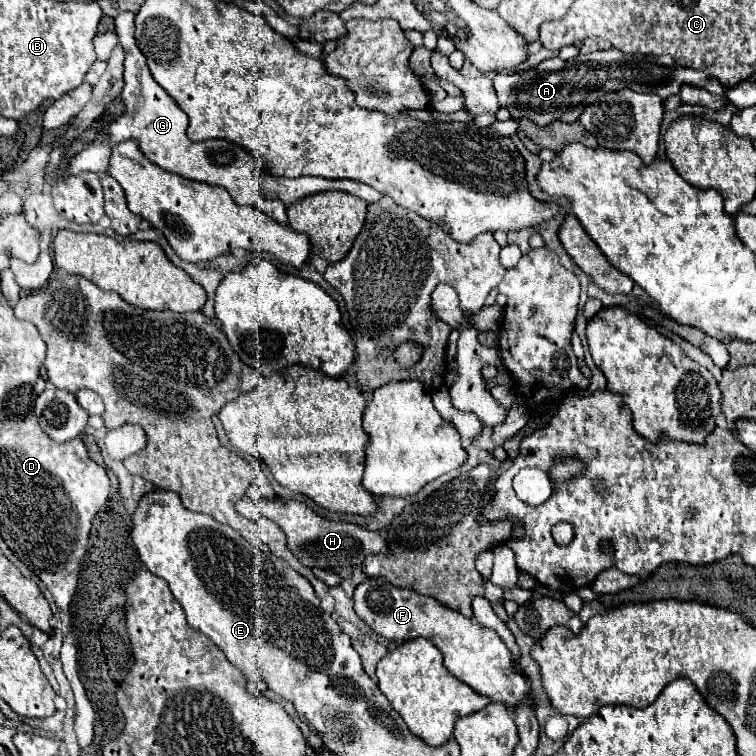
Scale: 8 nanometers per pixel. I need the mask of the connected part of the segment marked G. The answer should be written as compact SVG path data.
M118 13L114 19L116 25L116 35L120 39L120 45L124 47L126 53L126 61L124 61L124 89L122 89L122 99L126 103L126 113L116 119L114 123L108 125L108 131L112 135L110 143L100 143L100 145L90 145L84 151L80 151L76 157L70 159L68 163L68 175L62 177L78 175L82 171L92 171L92 173L106 173L108 169L108 157L110 157L110 147L124 141L124 139L136 139L140 143L142 153L156 163L158 167L176 173L180 177L192 179L192 181L200 181L200 183L210 183L210 185L220 185L224 189L228 189L228 193L232 195L232 199L238 205L252 205L256 197L262 199L280 199L286 205L304 199L308 195L320 193L320 191L348 191L350 195L356 195L360 199L364 199L366 203L376 203L382 199L382 195L374 189L368 187L360 181L330 181L330 179L322 179L322 177L296 177L296 179L288 179L288 177L276 177L270 175L260 163L258 159L246 149L240 147L238 143L232 143L228 139L210 139L204 143L194 143L186 137L186 125L188 119L186 115L180 111L180 107L174 103L172 97L168 97L162 87L152 79L146 59L142 55L142 51L136 47L134 41L134 13Z

